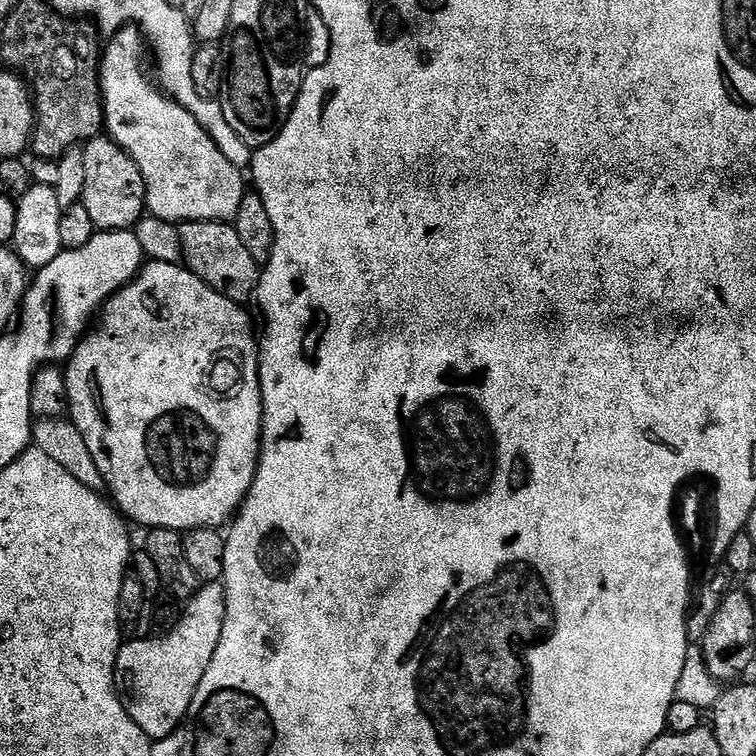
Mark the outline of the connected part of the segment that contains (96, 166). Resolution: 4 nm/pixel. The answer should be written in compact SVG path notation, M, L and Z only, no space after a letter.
M101 134L83 145L84 161L86 162L86 190L84 191L83 204L90 218L94 218L94 226L106 232L122 232L135 229L136 224L145 215L148 199L142 170L134 162L134 158L122 146L112 141L111 136Z

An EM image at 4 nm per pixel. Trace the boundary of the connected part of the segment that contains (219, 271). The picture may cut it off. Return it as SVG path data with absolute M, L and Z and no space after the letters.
M189 220L179 225L182 234L183 265L191 270L202 282L218 290L236 304L247 305L256 295L260 281L261 265L246 250L242 238L238 238L231 223L218 220Z

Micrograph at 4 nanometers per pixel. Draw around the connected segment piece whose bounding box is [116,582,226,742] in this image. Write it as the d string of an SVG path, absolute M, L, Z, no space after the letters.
M223 583L204 584L196 591L195 596L187 601L178 626L171 632L156 634L153 640L132 640L129 644L128 641L121 643L120 653L116 659L120 701L126 706L130 718L134 718L138 726L142 726L149 740L155 742L164 739L187 721L190 702L194 702L198 682L202 682L202 674L206 674L206 666L210 666L210 658L214 658L214 650L218 650L218 638L222 638L222 622L225 618L226 594Z

